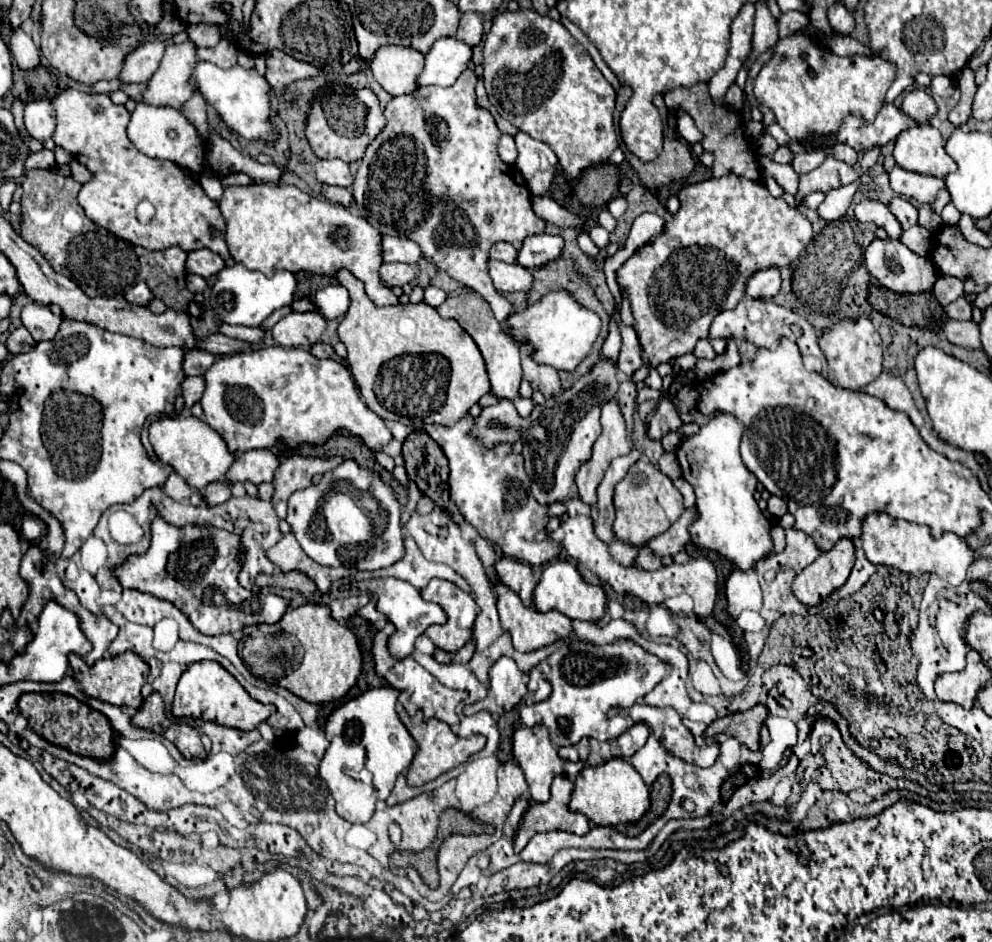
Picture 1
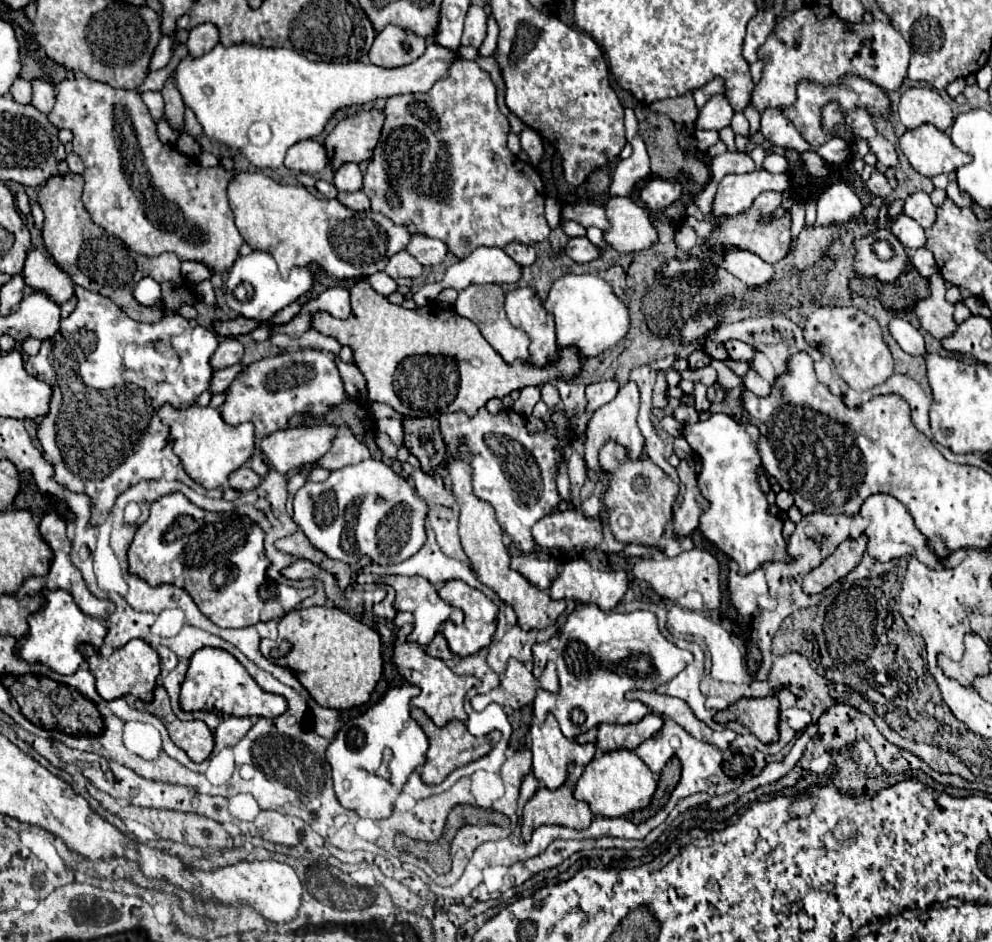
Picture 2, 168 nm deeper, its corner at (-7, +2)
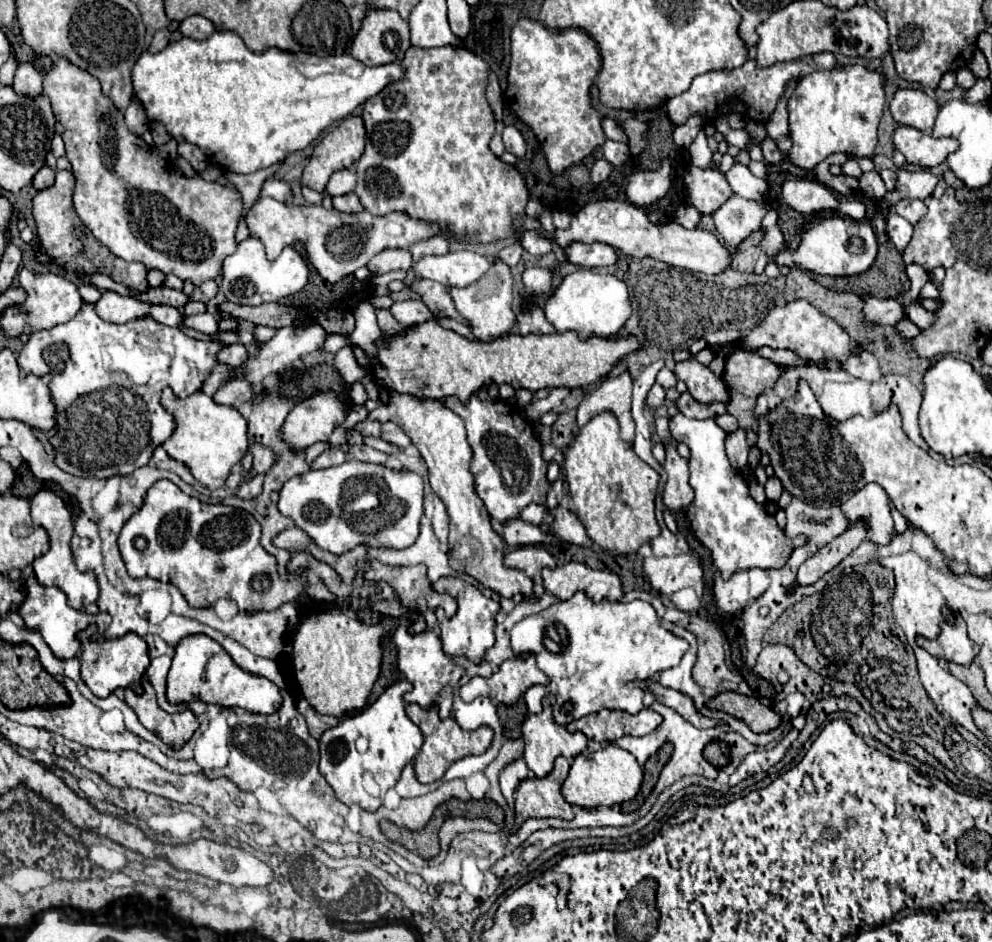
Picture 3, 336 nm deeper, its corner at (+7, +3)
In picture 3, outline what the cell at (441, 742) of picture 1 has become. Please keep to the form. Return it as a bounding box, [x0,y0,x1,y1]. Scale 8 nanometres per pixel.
[405,704,493,784]

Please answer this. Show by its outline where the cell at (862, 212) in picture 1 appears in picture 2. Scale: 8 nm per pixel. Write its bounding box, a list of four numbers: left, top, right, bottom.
[891,215,927,251]

